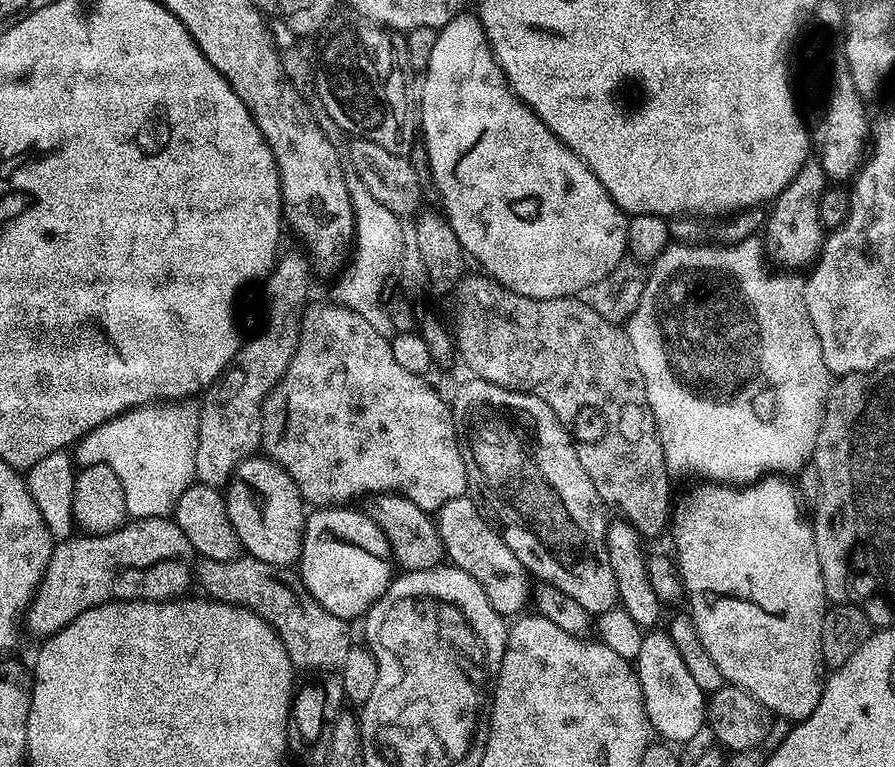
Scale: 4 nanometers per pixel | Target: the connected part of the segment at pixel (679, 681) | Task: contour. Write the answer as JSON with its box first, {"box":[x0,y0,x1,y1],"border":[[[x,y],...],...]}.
{"box":[634,630,706,746],"border":[[[648,630],[640,637],[642,650],[638,650],[634,661],[636,677],[642,686],[642,698],[646,706],[651,731],[661,741],[676,746],[687,745],[694,734],[706,728],[706,693],[698,690],[694,677],[686,671],[682,657],[667,631]]]}

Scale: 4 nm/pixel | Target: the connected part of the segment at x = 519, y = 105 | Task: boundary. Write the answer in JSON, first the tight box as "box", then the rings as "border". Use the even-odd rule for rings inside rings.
{"box":[418,14,629,298],"border":[[[461,14],[453,18],[445,28],[436,33],[434,51],[430,54],[430,66],[422,73],[424,85],[420,88],[420,108],[418,104],[418,128],[422,133],[422,144],[428,151],[428,168],[432,171],[432,180],[436,183],[436,192],[440,195],[439,207],[442,215],[448,219],[454,234],[458,234],[458,242],[464,247],[465,253],[481,264],[483,271],[499,282],[503,288],[509,288],[514,294],[522,294],[526,298],[562,298],[587,293],[594,282],[606,278],[620,260],[625,259],[628,250],[629,217],[616,203],[611,194],[598,182],[598,178],[590,170],[590,166],[578,154],[571,152],[562,141],[554,135],[538,118],[538,114],[526,102],[516,97],[514,89],[508,85],[496,56],[480,25],[479,15]]]}

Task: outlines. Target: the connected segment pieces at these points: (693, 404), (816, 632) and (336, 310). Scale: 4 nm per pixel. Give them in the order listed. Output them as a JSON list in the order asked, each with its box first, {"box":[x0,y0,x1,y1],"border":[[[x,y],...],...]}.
[{"box":[626,238,830,486],"border":[[[753,238],[725,246],[673,243],[650,266],[642,298],[636,303],[632,317],[626,321],[626,331],[630,346],[634,350],[634,358],[638,362],[638,370],[642,370],[646,398],[652,408],[656,433],[660,435],[660,445],[664,451],[664,464],[669,473],[685,472],[688,476],[696,476],[701,472],[708,479],[705,481],[715,482],[720,486],[748,486],[759,481],[765,474],[799,473],[812,459],[812,451],[818,442],[818,430],[824,417],[824,403],[828,401],[830,373],[822,358],[818,334],[814,334],[814,322],[810,322],[810,314],[806,314],[801,281],[791,280],[788,277],[791,275],[788,274],[771,276],[764,269],[764,260],[766,261],[765,245],[759,239]]]},{"box":[674,478,826,722],"border":[[[764,478],[743,490],[725,490],[720,486],[704,486],[688,493],[680,500],[680,506],[674,510],[674,526],[676,522],[676,552],[674,559],[680,570],[680,580],[684,583],[687,611],[690,613],[694,626],[698,630],[698,638],[702,638],[702,646],[706,646],[706,654],[722,670],[725,681],[731,687],[746,690],[762,706],[766,706],[773,717],[780,716],[787,722],[799,722],[810,714],[814,714],[814,706],[818,706],[820,695],[824,693],[824,680],[820,676],[822,669],[822,622],[826,611],[826,597],[822,570],[818,566],[818,550],[816,544],[756,544],[756,540],[766,540],[770,530],[788,530],[788,522],[802,515],[801,501],[794,488],[783,484],[780,478]]]},{"box":[260,303,468,514],"border":[[[309,303],[304,309],[304,318],[300,322],[300,341],[296,347],[294,358],[286,370],[286,374],[272,388],[272,392],[264,400],[264,417],[262,418],[262,438],[260,448],[263,455],[273,460],[298,486],[300,496],[305,505],[316,508],[330,508],[333,506],[348,506],[359,496],[375,497],[377,494],[395,494],[404,496],[414,506],[429,514],[436,514],[440,508],[446,506],[451,499],[463,497],[468,492],[466,466],[460,453],[460,440],[456,437],[456,423],[452,417],[452,409],[447,399],[443,400],[427,383],[425,377],[410,374],[394,358],[388,345],[389,337],[378,334],[370,323],[340,303],[328,304]]]}]

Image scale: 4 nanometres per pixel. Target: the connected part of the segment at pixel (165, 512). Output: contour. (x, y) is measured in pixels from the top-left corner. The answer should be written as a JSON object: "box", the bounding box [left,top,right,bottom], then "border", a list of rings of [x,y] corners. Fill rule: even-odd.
{"box":[74,402,199,520],"border":[[[192,402],[142,404],[86,433],[75,445],[74,460],[80,468],[105,464],[110,466],[110,470],[114,470],[114,474],[118,474],[118,482],[122,482],[122,490],[126,494],[129,517],[137,520],[159,516],[171,517],[182,494],[196,480],[194,458],[198,450],[199,421],[199,407],[195,403],[192,405]]]}

